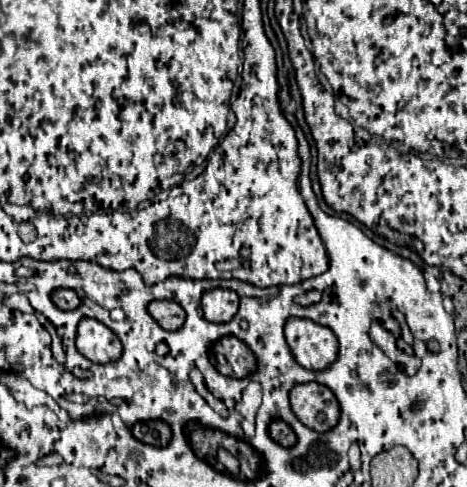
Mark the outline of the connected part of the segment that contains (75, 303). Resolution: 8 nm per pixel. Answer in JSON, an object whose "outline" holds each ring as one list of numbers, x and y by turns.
{"outline":[[55,289,53,295,51,295,53,303,59,307,59,309,77,309,81,305,81,299,79,295,73,291,73,289]]}

